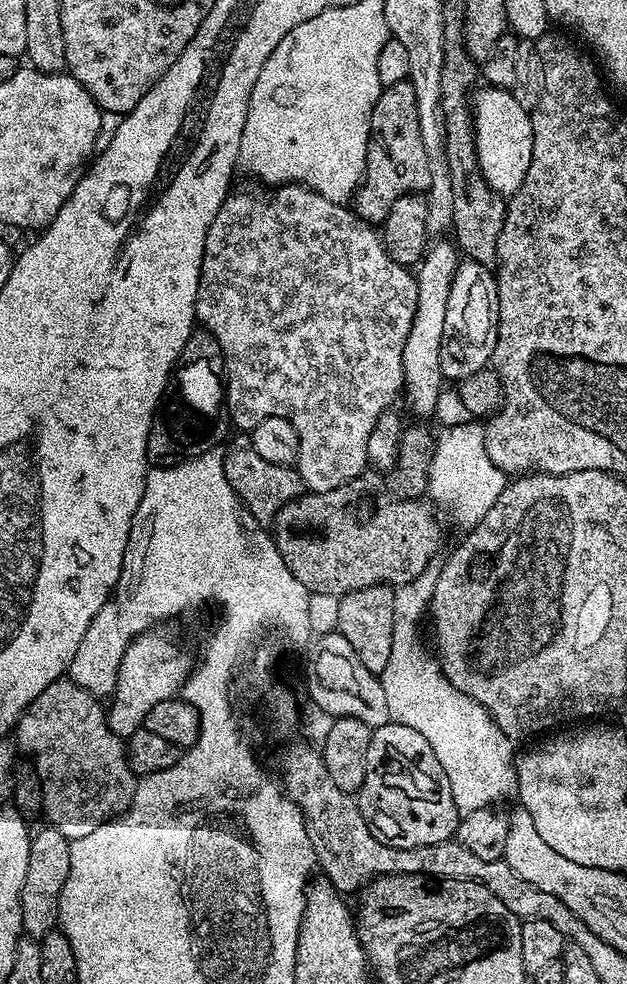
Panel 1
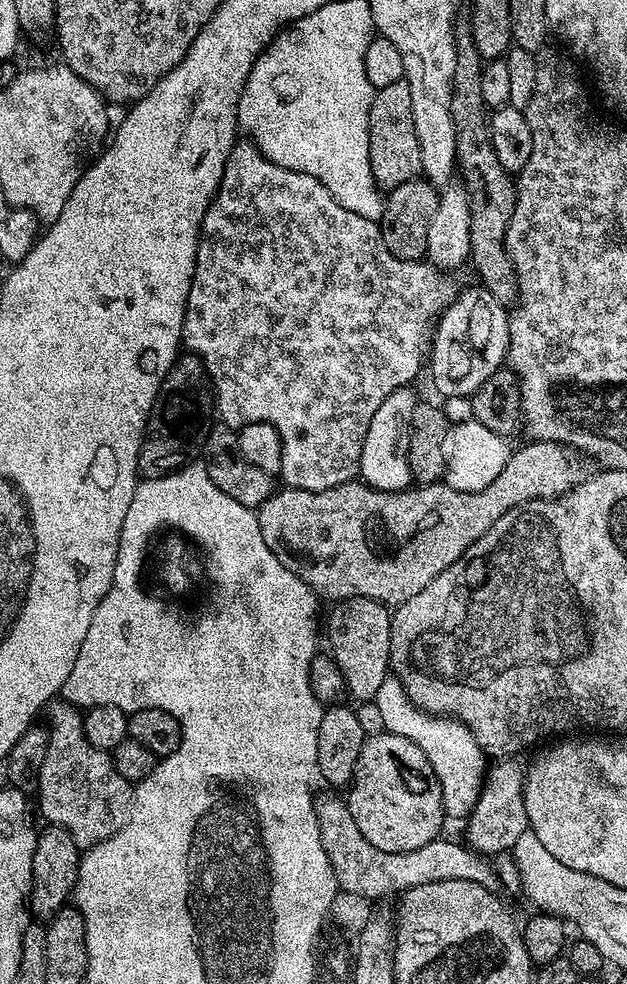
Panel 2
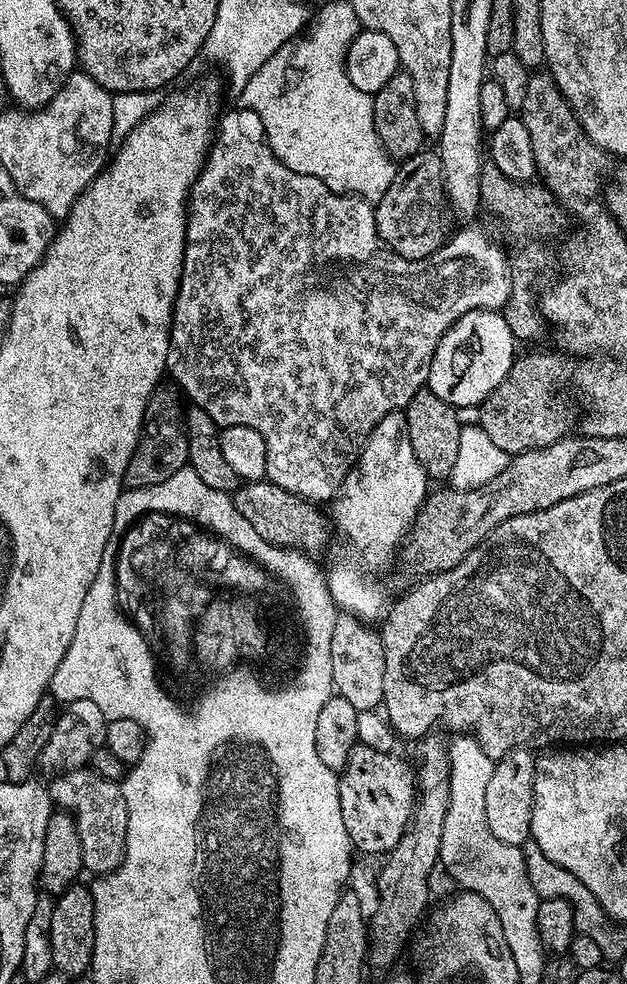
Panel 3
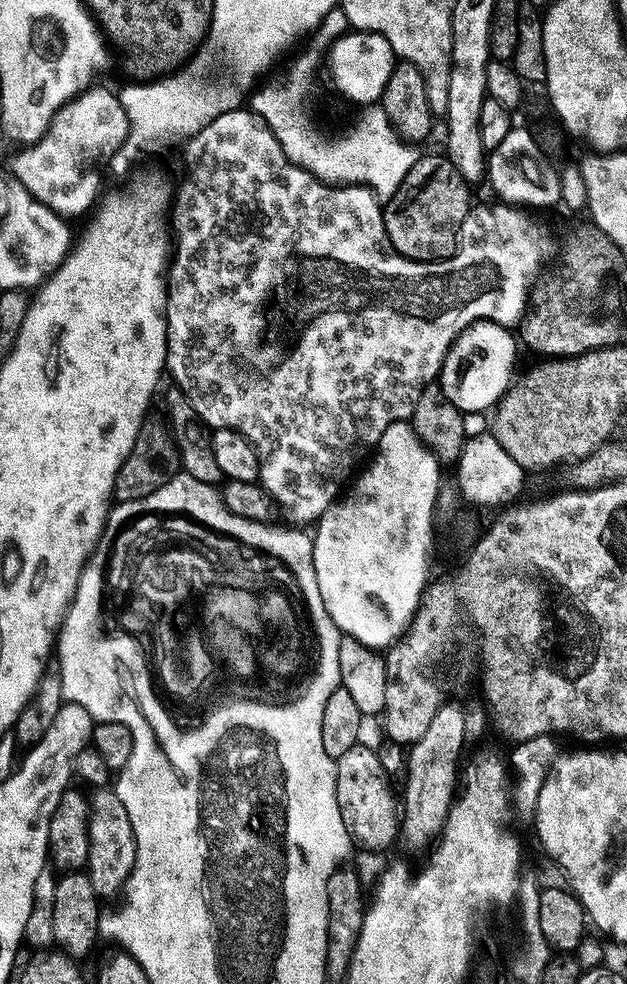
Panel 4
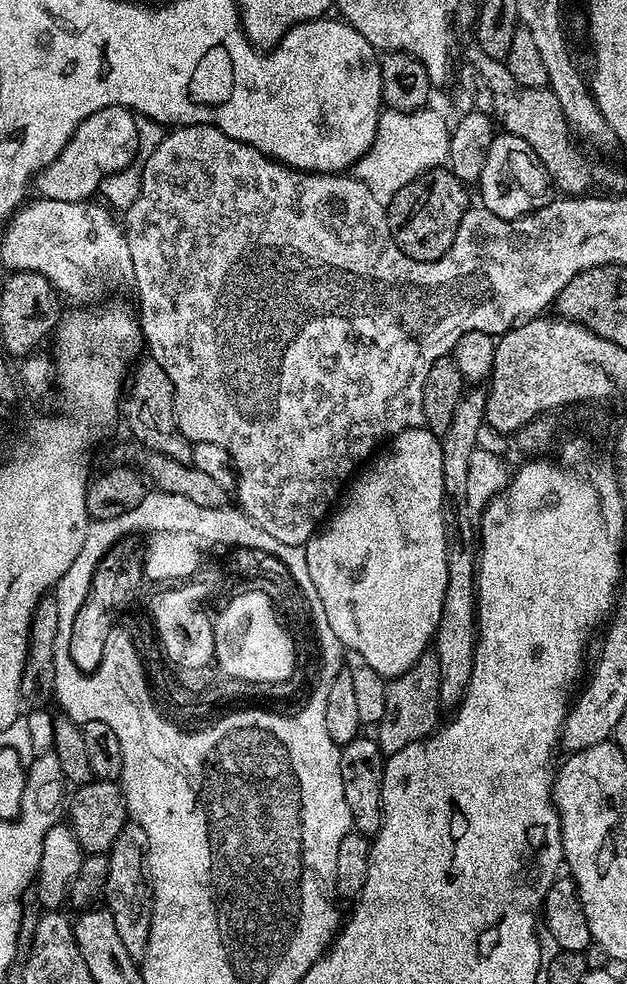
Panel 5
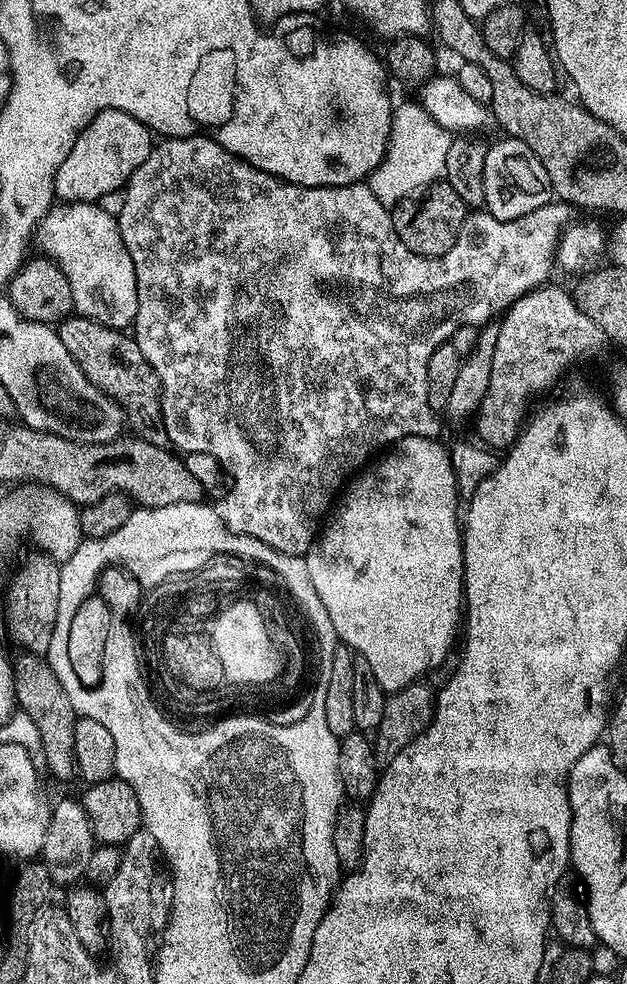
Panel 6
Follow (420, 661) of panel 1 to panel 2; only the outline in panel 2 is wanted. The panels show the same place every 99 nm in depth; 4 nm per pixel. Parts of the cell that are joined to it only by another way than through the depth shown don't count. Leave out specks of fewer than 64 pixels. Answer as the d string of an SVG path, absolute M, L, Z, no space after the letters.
M395 678L382 682L374 697L378 711L382 714L385 732L393 732L402 738L410 738L423 750L440 783L442 802L449 817L467 817L472 811L480 789L486 779L486 757L467 726L447 714L429 714L408 699L403 684Z

